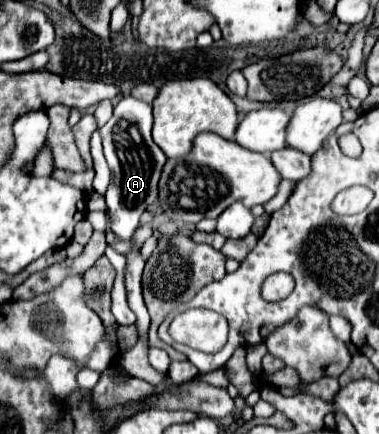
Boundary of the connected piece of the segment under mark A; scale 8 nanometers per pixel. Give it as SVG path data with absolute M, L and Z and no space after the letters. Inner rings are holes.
M121 97L113 109L113 117L101 127L103 151L111 169L111 183L104 195L109 215L111 231L127 243L133 243L133 235L139 227L141 215L151 203L157 201L157 185L161 179L161 169L165 167L165 153L155 145L151 137L153 115L151 105L135 97Z

